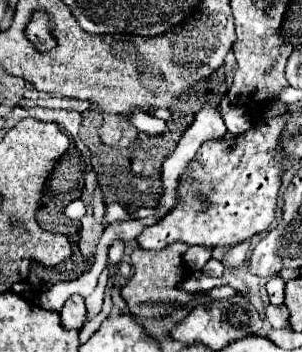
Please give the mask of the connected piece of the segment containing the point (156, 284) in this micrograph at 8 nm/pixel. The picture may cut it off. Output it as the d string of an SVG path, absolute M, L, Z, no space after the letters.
M173 243L173 245L167 245L165 249L159 249L159 251L145 251L145 249L135 249L131 253L131 265L133 265L133 277L131 281L123 287L123 299L127 301L131 313L139 315L139 317L165 317L169 313L159 313L155 309L151 309L149 305L155 303L155 301L175 301L179 305L185 305L191 295L189 293L183 293L183 291L177 291L177 283L183 279L183 269L185 265L181 267L181 253L187 249L187 245L183 243Z

